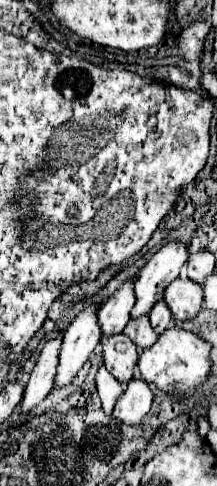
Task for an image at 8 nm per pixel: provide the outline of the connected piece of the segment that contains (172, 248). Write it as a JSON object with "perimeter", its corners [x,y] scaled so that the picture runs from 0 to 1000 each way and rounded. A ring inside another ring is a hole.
{"perimeter":[[[783,500],[737,508],[710,529],[645,553],[627,582],[618,582],[618,603],[627,603],[627,623],[608,632],[599,652],[627,656],[645,648],[682,648],[700,632],[756,611],[765,591],[820,570],[829,549],[866,533],[866,512],[829,500]]]}

